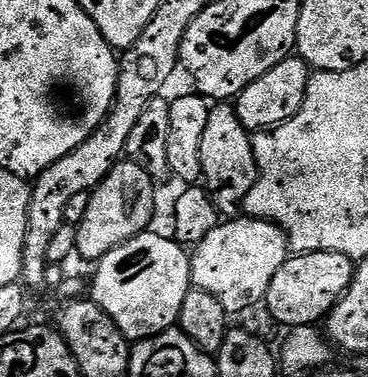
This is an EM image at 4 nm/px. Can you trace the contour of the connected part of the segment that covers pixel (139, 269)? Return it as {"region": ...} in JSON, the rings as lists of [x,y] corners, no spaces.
{"region":[[[147,231],[128,239],[120,247],[108,251],[96,263],[98,269],[94,273],[94,282],[88,285],[88,293],[95,305],[100,306],[120,327],[120,331],[126,336],[127,341],[137,343],[155,337],[168,329],[175,328],[180,315],[180,307],[184,307],[184,295],[192,287],[190,279],[190,253],[174,240],[173,236],[161,237],[155,231]]]}

